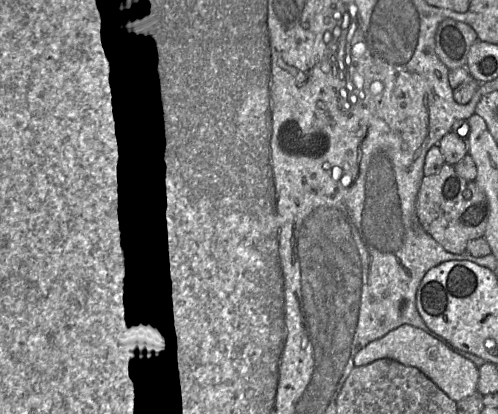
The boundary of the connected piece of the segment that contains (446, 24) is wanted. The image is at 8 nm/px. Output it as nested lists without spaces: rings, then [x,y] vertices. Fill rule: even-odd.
[[[451,18],[444,19],[435,34],[436,54],[448,70],[466,67],[471,46],[476,40],[477,34],[471,26]]]

